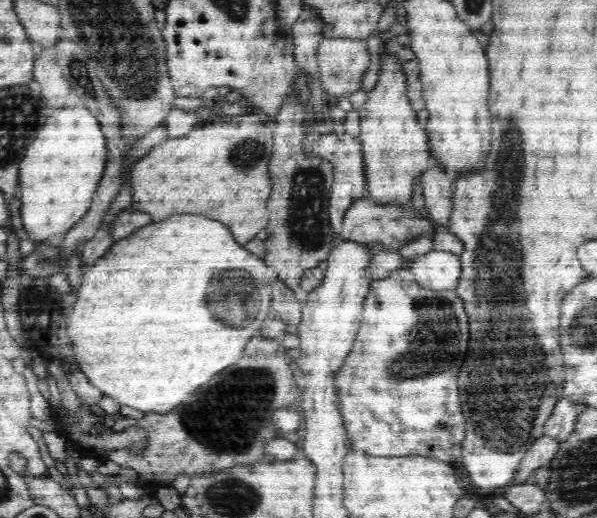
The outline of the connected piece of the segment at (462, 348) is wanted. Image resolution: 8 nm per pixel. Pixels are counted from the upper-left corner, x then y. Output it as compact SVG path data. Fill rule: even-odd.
M408 266L395 269L386 279L373 280L363 303L364 319L356 347L338 375L340 411L348 431L350 451L370 455L420 455L454 461L462 455L464 415L458 401L456 375L468 351L468 314L456 290L434 291L416 282Z

